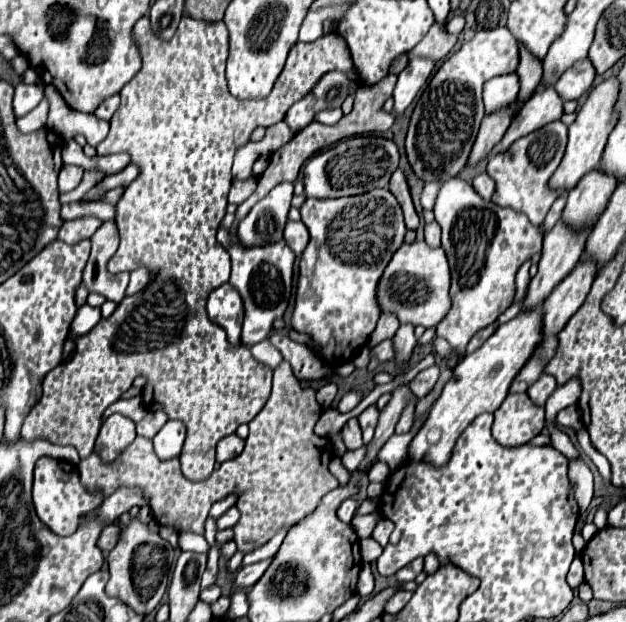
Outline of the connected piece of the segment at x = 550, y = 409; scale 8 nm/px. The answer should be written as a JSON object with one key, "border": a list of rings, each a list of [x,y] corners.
{"border":[[[570,379],[566,385],[558,387],[550,395],[550,399],[544,405],[544,409],[546,409],[546,427],[550,431],[554,431],[554,427],[556,427],[556,415],[558,415],[558,411],[566,409],[568,405],[574,405],[578,401],[578,397],[580,397],[580,383],[576,379]]]}

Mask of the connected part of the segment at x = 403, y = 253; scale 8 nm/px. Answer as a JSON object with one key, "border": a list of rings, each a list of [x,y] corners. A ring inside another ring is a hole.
{"border":[[[424,241],[402,245],[386,267],[378,285],[378,303],[382,311],[398,315],[400,323],[436,327],[450,311],[450,267],[442,247],[428,247]]]}

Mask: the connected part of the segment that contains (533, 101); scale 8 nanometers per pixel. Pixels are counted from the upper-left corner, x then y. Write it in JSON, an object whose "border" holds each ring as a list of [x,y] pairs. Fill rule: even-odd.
{"border":[[[552,87],[538,91],[536,95],[532,95],[524,103],[522,111],[516,115],[510,129],[504,133],[502,141],[490,151],[488,157],[498,155],[498,153],[506,153],[516,139],[536,131],[538,127],[548,125],[550,121],[558,121],[560,117],[562,117],[562,99],[558,97],[558,93]]]}

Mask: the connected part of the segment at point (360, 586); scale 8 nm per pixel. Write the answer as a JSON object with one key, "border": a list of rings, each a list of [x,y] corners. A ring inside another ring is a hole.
{"border":[[[364,563],[361,567],[356,586],[358,594],[361,597],[369,596],[374,590],[374,584],[375,581],[371,571],[371,565]]]}

